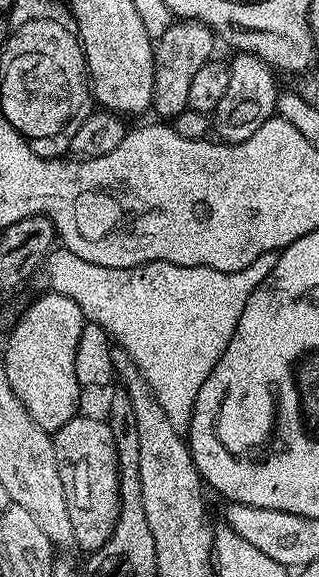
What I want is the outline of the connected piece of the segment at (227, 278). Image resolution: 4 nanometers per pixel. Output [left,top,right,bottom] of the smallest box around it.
[43,246,277,434]

